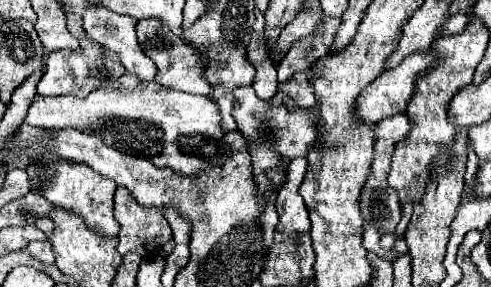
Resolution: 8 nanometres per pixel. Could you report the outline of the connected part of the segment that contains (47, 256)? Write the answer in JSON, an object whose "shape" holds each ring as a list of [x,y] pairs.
{"shape":[[[30,242],[24,250],[26,252],[30,250],[32,258],[38,258],[44,264],[52,264],[52,260],[54,260],[54,252],[52,252],[50,242]]]}

